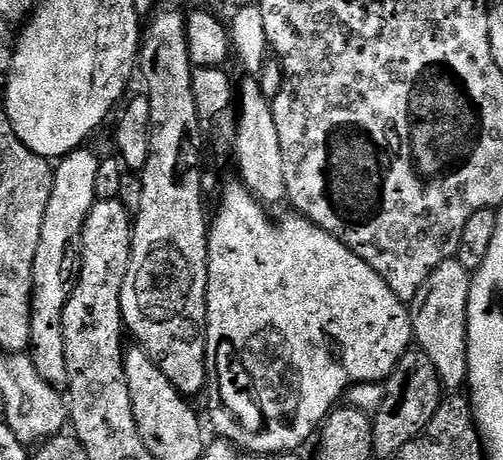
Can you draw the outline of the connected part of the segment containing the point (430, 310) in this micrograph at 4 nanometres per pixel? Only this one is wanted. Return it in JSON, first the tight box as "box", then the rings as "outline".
{"box":[409,258,472,393],"outline":[[[458,258],[446,259],[429,273],[425,285],[421,285],[417,297],[409,303],[414,342],[418,350],[433,361],[440,383],[451,393],[458,392],[467,381],[467,306],[471,276],[472,272],[467,271]]]}

